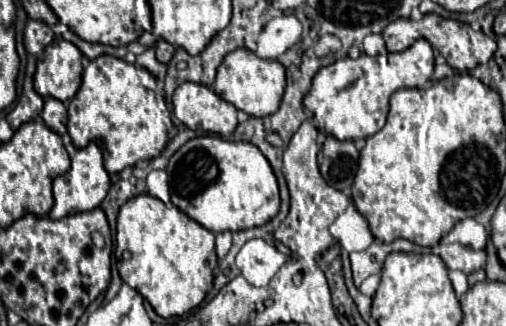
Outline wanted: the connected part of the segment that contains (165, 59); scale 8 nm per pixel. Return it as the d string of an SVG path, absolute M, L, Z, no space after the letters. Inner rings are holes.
M159 39L157 45L155 45L155 51L157 51L157 59L161 63L169 63L173 59L173 53L175 53L175 47L171 43L167 43L165 39Z

